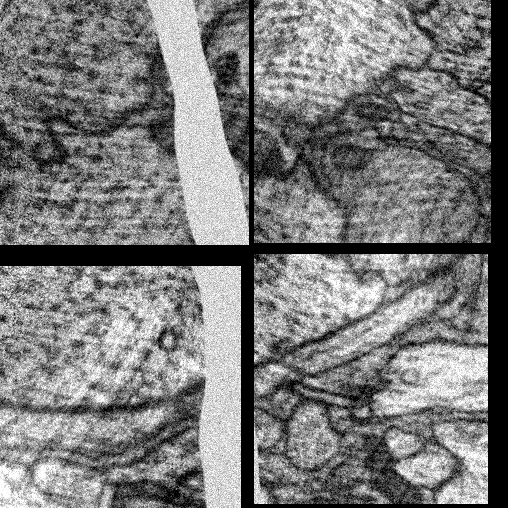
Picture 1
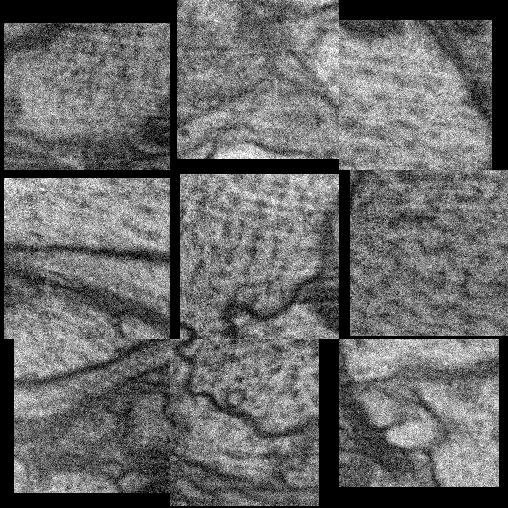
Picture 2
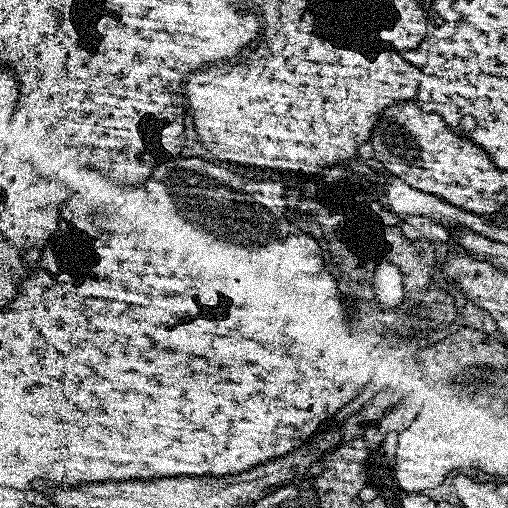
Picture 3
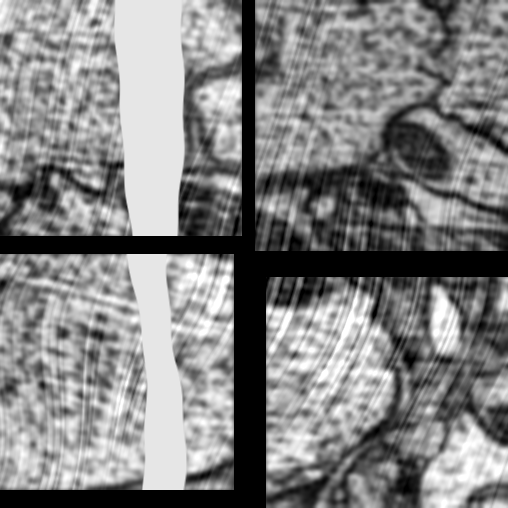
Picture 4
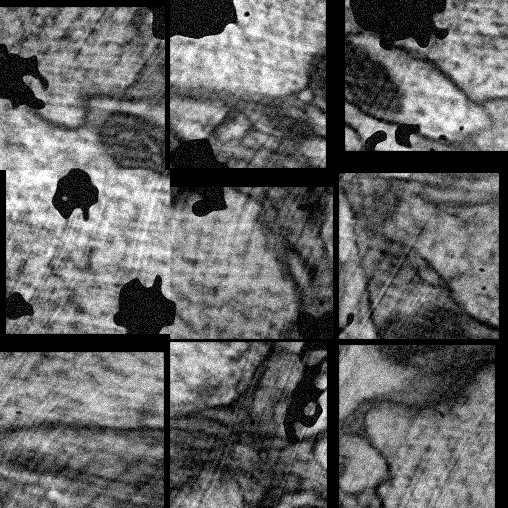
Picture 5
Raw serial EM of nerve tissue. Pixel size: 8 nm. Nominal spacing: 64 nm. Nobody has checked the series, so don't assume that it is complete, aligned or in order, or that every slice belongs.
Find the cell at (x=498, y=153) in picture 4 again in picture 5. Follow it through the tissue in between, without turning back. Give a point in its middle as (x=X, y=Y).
(x=387, y=83)

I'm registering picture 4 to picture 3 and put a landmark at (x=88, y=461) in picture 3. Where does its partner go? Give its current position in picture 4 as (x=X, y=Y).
(x=73, y=472)

